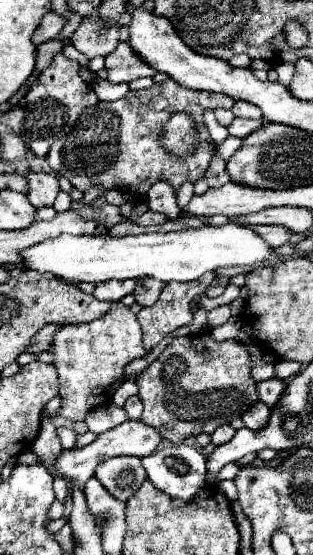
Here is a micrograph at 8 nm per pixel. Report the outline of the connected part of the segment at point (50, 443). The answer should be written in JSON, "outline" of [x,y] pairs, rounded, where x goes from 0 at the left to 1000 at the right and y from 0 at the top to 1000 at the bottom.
{"outline":[[[137,755],[131,762],[131,777],[118,784],[118,791],[99,802],[99,813],[125,823],[125,831],[169,852],[169,834],[176,827],[195,820],[201,805],[188,798],[188,787],[176,780],[176,769],[163,762],[163,755]]]}

